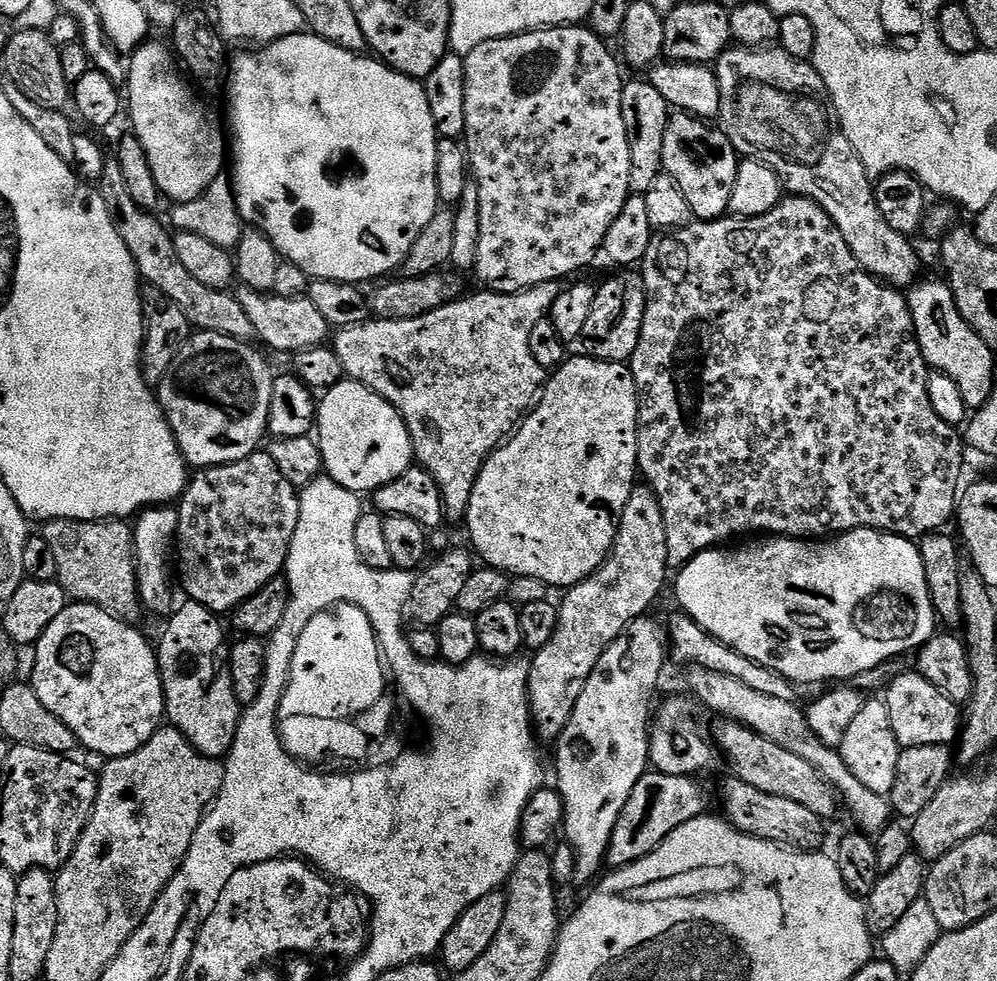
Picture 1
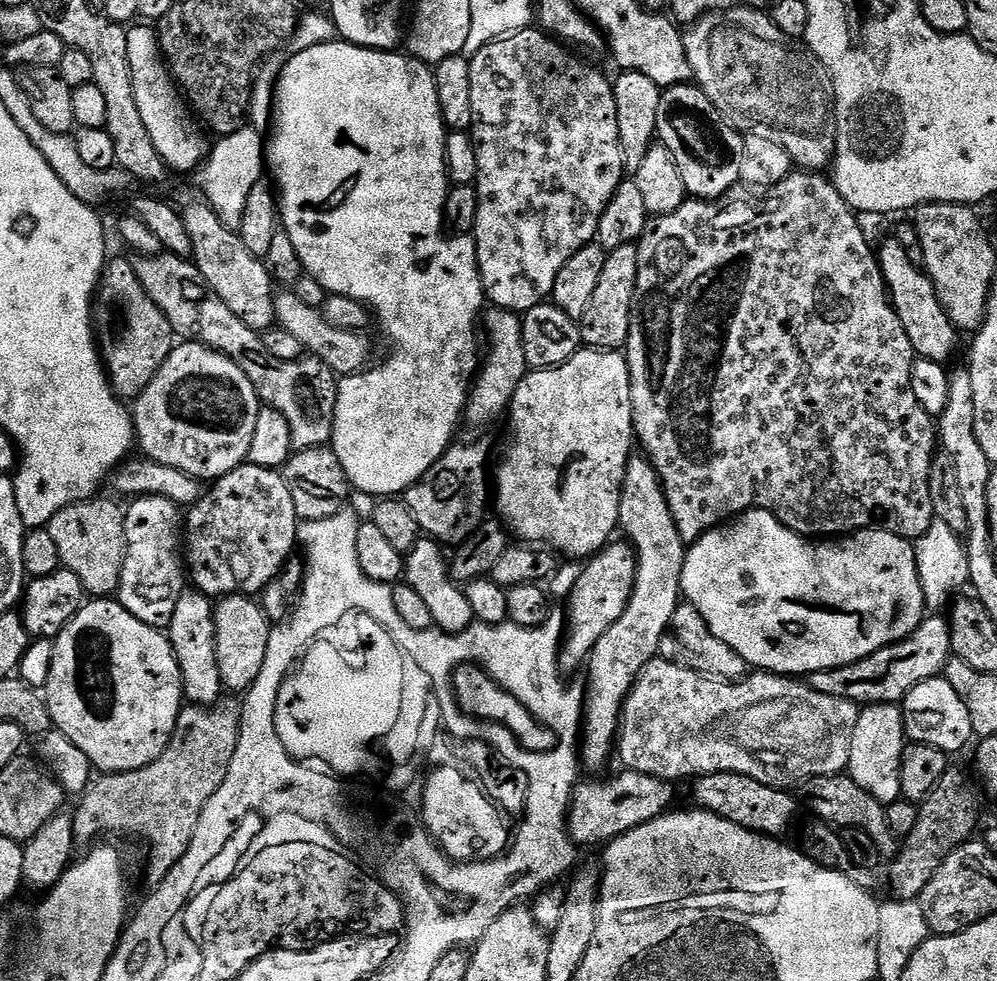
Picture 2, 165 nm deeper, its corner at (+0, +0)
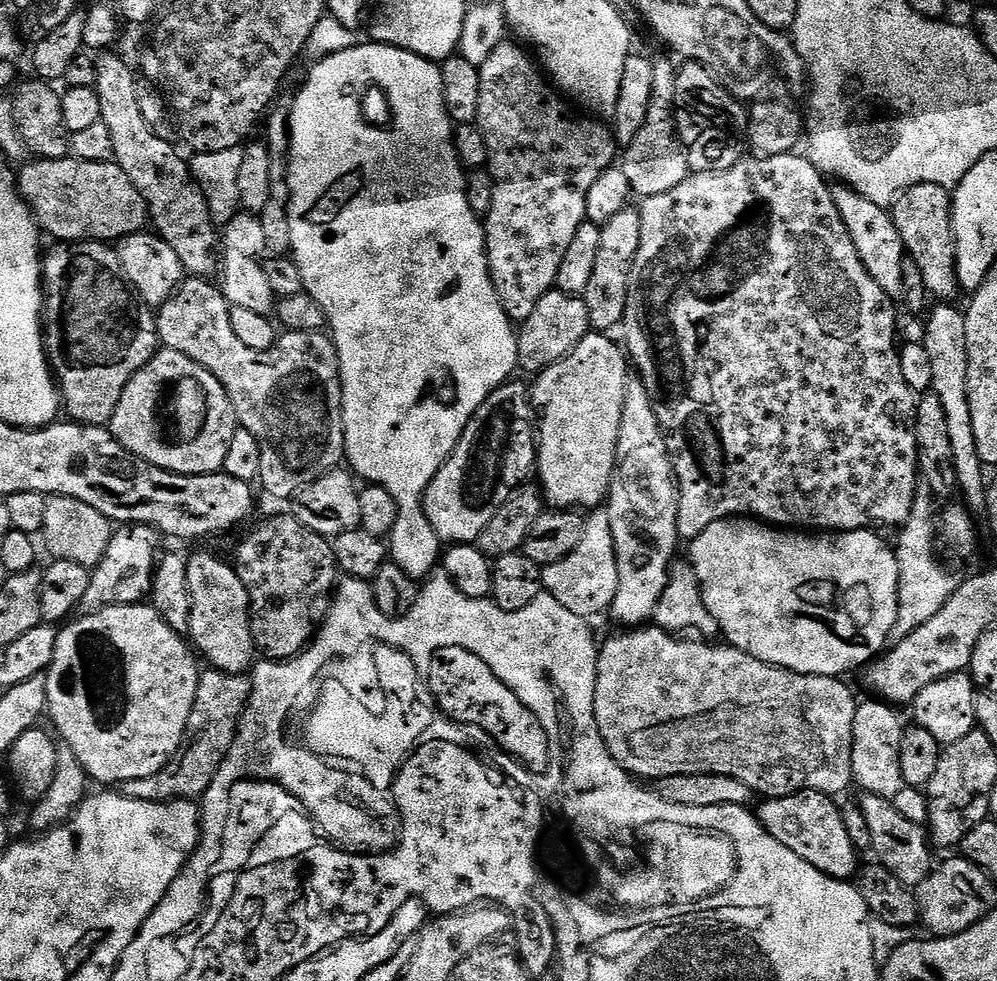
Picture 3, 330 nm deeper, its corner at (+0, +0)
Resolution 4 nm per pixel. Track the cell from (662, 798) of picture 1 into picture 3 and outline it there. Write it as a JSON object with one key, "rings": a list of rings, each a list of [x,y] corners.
{"rings":[[[804,788],[787,796],[761,800],[764,801],[761,802],[760,809],[755,809],[754,815],[770,834],[770,838],[782,842],[782,846],[794,850],[798,858],[810,862],[820,872],[836,880],[849,881],[857,875],[860,856],[846,831],[839,803],[833,797],[813,788]]]}

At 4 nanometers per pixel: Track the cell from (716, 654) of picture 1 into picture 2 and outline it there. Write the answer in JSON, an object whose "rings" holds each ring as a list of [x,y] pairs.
{"rings":[[[943,615],[921,620],[918,627],[905,640],[897,640],[882,650],[870,654],[865,660],[847,664],[841,668],[827,668],[824,672],[809,672],[806,677],[808,687],[834,698],[846,698],[856,704],[899,705],[904,696],[922,682],[932,680],[943,673],[949,660],[953,659],[952,639],[947,619]]]}

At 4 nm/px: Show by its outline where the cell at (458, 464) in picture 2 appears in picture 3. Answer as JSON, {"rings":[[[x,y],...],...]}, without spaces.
{"rings":[[[509,382],[500,385],[478,406],[470,418],[462,438],[455,450],[448,455],[448,461],[438,470],[438,474],[424,491],[424,517],[434,526],[441,542],[454,544],[476,544],[482,530],[490,526],[494,514],[510,499],[521,484],[529,483],[531,474],[538,464],[538,428],[534,423],[534,409],[529,385]]]}

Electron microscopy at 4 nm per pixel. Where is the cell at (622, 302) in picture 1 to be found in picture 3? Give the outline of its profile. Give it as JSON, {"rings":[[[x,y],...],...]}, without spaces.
{"rings":[[[635,207],[623,208],[610,222],[602,225],[598,238],[598,258],[590,283],[582,297],[586,314],[590,314],[590,329],[596,334],[608,334],[624,323],[626,298],[630,294],[630,270],[638,254],[638,242],[642,242],[642,218]]]}

